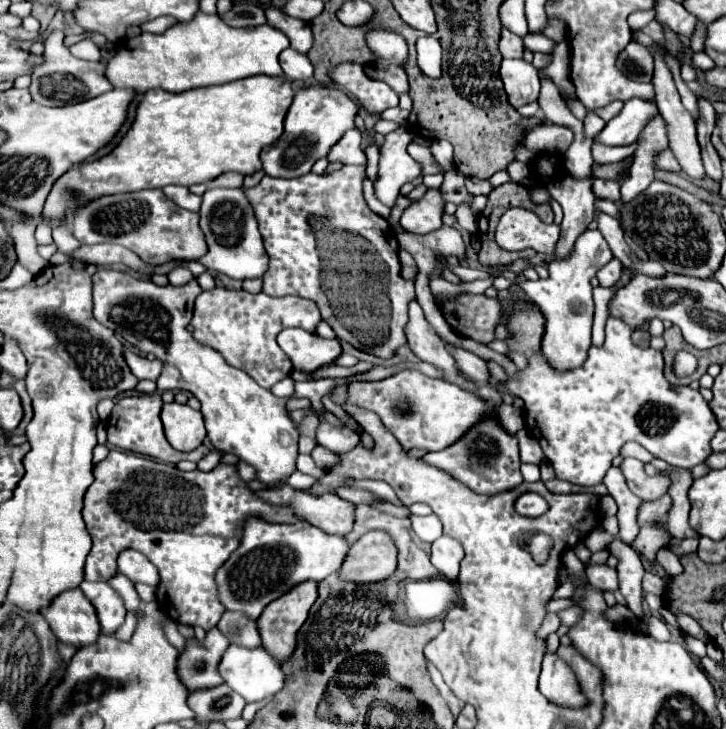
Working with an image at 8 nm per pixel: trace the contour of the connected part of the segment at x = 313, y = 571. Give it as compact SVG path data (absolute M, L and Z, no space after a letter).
M249 517L243 525L243 537L231 557L217 569L217 597L229 611L243 611L257 619L261 611L293 585L303 581L323 581L341 567L349 545L345 537L321 533L305 523L269 523L261 517Z

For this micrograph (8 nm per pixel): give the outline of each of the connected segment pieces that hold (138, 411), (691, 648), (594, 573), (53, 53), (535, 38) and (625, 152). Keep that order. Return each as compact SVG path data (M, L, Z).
M155 391L155 393L149 393L149 395L127 395L123 399L119 399L111 411L111 417L107 421L107 441L113 445L113 447L119 447L123 451L133 451L133 453L139 453L139 455L147 455L147 457L153 457L153 459L159 459L159 461L165 461L165 463L179 463L183 459L187 461L199 461L203 459L209 449L205 445L189 451L189 453L181 453L177 449L173 449L169 445L169 441L165 439L165 433L163 433L163 425L161 425L161 419L159 419L159 411L161 411L161 395Z
M679 631L681 633L681 637L683 637L683 645L685 645L685 649L691 653L691 655L695 655L695 657L705 657L707 653L705 653L705 643L703 641L699 641L697 637L693 637L693 635L689 635L687 631Z
M595 565L595 567L587 567L587 579L593 587L601 589L601 591L615 591L617 589L617 573L615 569L609 569L605 565Z
M53 31L49 35L49 39L45 41L43 63L37 65L31 73L29 93L39 105L47 105L47 107L63 107L69 103L81 103L81 101L93 99L93 97L113 89L103 75L103 67L105 67L105 63L91 63L91 61L73 57L63 43L63 33Z
M528 33L524 38L523 38L523 43L525 49L528 49L532 52L542 52L542 53L547 53L550 54L554 47L555 47L555 42L542 34L531 34Z
M635 143L629 147L603 147L603 145L595 145L593 147L593 157L595 157L595 165L603 165L603 163L619 163L627 157L631 157L635 153Z

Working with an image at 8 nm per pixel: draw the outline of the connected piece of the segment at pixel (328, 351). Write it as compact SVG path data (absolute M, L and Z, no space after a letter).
M285 329L277 335L279 347L287 353L293 369L311 373L321 365L331 365L341 355L339 339L319 339L317 335L305 333L303 329Z

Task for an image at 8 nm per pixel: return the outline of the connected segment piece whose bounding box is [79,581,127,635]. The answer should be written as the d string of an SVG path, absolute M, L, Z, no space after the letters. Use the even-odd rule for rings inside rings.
M83 581L79 587L97 611L97 619L101 623L101 633L115 635L115 631L123 625L125 615L127 615L123 599L109 587L109 583Z

